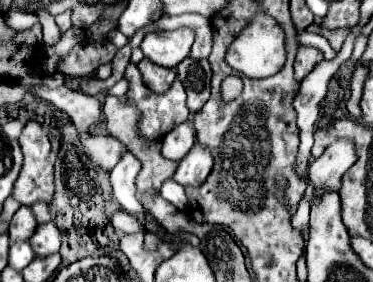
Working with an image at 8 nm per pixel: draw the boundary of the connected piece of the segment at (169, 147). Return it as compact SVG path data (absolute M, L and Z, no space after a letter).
M183 122L179 124L177 128L173 128L167 138L163 140L163 148L161 148L161 154L167 158L167 160L173 160L173 162L179 162L195 144L195 132L193 132L193 126L191 122Z

